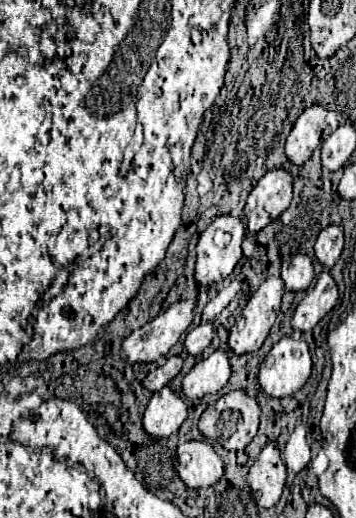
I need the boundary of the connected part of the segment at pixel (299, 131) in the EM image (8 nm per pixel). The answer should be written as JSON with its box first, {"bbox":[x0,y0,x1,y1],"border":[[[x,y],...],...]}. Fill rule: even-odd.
{"bbox":[285,105,327,165],"border":[[[311,105],[301,113],[301,117],[295,121],[287,141],[285,141],[285,153],[291,163],[303,165],[315,147],[321,143],[321,133],[327,127],[327,109],[323,105]]]}

